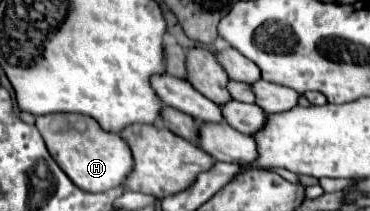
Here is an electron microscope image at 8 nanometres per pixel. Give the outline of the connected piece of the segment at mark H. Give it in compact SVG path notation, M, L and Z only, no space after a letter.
M45 114L45 116L39 116L35 120L35 126L41 132L41 136L47 144L47 150L53 156L53 160L59 164L59 168L63 168L63 172L73 180L73 184L85 192L105 192L105 190L111 190L115 186L121 186L125 182L125 176L133 168L133 156L131 156L129 146L117 134L105 132L89 116L83 116L83 114Z

